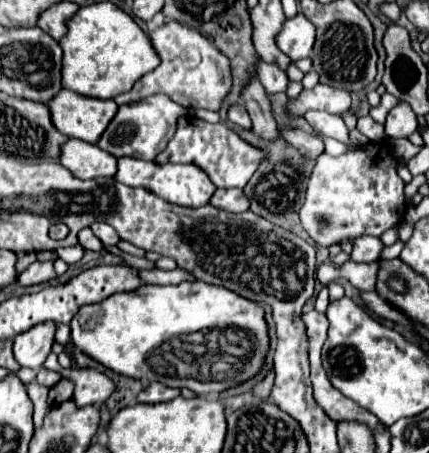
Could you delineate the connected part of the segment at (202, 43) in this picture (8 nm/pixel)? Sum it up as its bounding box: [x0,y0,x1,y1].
[115,21,233,111]

